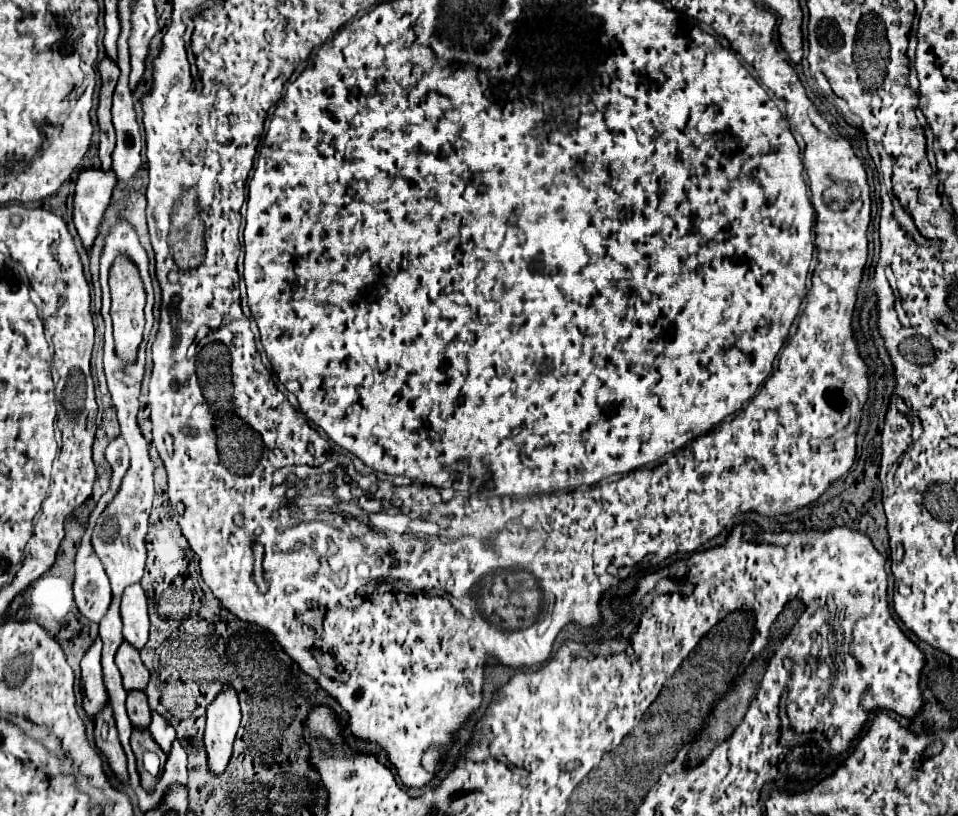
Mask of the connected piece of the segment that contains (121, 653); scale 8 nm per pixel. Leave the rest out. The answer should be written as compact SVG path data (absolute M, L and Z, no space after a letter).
M123 642L115 654L115 664L123 676L125 690L145 690L149 672L139 658L139 650L129 642Z

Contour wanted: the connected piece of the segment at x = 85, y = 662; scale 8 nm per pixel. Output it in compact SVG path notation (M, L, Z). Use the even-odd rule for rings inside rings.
M97 636L81 660L83 708L89 718L93 718L93 714L97 714L97 710L101 710L101 706L107 702L107 690L105 690L105 680L101 672L101 648L103 648L103 642Z

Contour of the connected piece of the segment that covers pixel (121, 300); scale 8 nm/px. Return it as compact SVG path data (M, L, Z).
M117 256L109 270L109 288L111 288L111 318L113 318L113 336L115 336L115 352L123 362L137 362L137 350L143 342L145 328L145 290L141 282L141 274L133 260L125 256Z

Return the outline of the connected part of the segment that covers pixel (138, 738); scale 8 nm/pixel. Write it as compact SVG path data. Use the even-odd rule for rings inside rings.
M133 728L133 734L131 734L131 748L133 748L137 760L141 760L141 756L143 756L145 750L159 752L157 742L151 738L149 730L145 730L145 728Z

